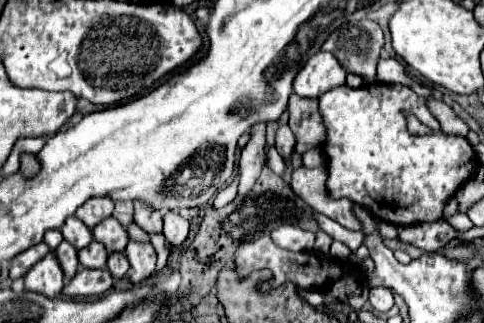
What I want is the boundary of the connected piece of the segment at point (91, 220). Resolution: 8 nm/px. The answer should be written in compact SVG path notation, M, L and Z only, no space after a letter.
M91 197L89 201L83 203L83 207L77 209L75 217L79 217L87 227L95 227L97 223L101 223L103 219L107 219L113 213L113 199L107 197Z

